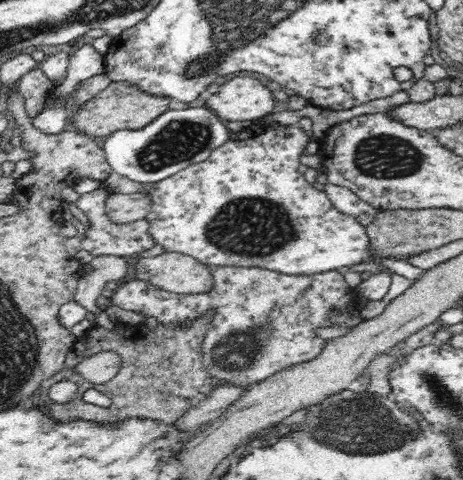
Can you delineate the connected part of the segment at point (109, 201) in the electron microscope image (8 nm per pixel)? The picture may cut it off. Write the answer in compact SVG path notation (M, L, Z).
M114 193L106 197L105 214L112 223L126 225L126 223L145 219L150 211L150 206L151 199L147 194Z

